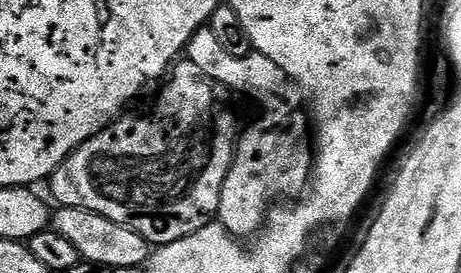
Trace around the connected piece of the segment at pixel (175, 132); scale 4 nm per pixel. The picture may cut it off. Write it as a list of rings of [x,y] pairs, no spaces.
[[[180,61],[171,68],[163,87],[164,92],[157,97],[156,104],[145,115],[125,113],[120,118],[112,120],[105,131],[90,137],[90,141],[78,145],[78,149],[74,149],[74,153],[70,153],[66,157],[66,161],[62,161],[62,165],[58,165],[58,169],[52,174],[50,180],[52,195],[57,199],[57,204],[60,207],[77,207],[78,209],[86,209],[95,215],[106,217],[110,221],[122,224],[123,227],[134,229],[134,233],[141,235],[150,245],[182,241],[182,237],[190,237],[190,233],[198,233],[198,229],[202,229],[207,223],[213,222],[217,218],[218,205],[222,197],[222,185],[228,176],[228,170],[232,164],[232,157],[236,154],[238,142],[236,107],[232,104],[234,95],[223,83],[219,83],[217,79],[212,79],[206,73],[202,73],[202,69],[198,69],[198,65]]]

